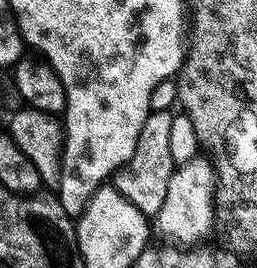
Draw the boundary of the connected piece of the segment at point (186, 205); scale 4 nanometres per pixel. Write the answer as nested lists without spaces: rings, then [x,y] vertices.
[[[198,154],[185,165],[176,167],[169,178],[169,191],[165,193],[165,202],[161,210],[153,217],[153,228],[175,246],[199,246],[216,227],[216,169],[206,155]]]

